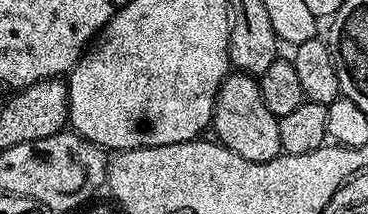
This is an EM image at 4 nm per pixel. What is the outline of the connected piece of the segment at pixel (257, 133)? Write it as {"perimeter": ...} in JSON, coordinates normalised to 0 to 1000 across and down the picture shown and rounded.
{"perimeter":[[[636,332],[603,374],[582,486],[576,621],[603,682],[677,752],[736,752],[766,715],[755,551],[717,500],[701,383],[671,341]]]}

